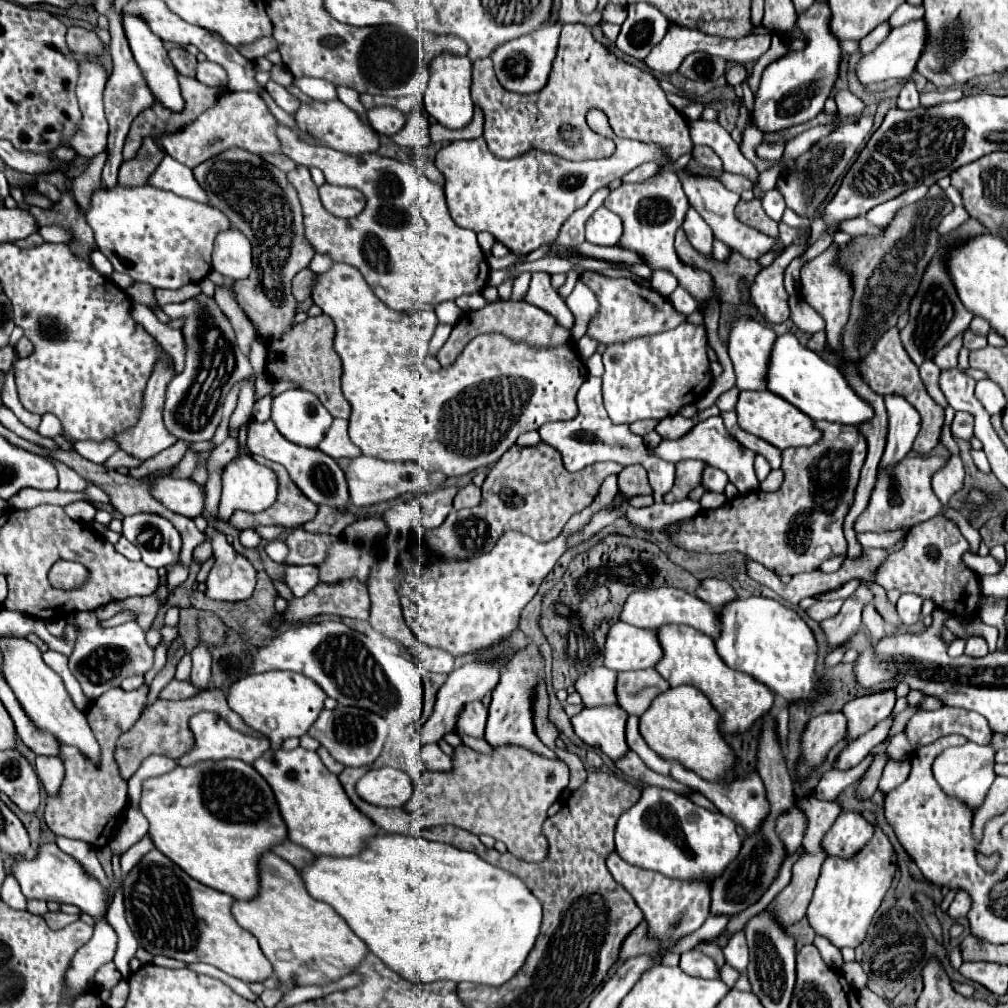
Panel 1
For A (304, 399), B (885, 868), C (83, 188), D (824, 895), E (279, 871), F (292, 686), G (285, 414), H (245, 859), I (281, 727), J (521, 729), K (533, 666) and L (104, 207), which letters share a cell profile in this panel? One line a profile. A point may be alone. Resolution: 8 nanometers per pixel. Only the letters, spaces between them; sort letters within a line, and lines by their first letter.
A G
B D
C
E
F I
H
J K
L

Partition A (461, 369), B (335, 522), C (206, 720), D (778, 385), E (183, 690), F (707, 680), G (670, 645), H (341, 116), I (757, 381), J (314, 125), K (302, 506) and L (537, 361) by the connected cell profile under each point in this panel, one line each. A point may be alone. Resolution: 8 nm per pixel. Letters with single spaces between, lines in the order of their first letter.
A L
B
C
D
E
F G
H J
I
K

